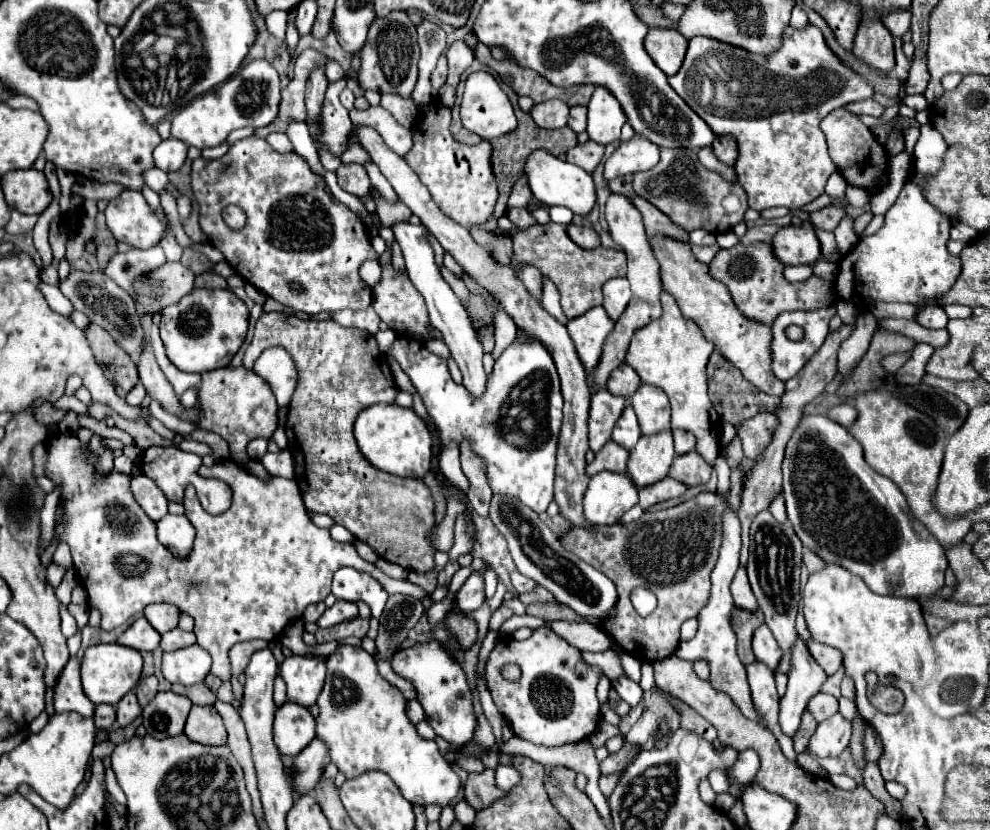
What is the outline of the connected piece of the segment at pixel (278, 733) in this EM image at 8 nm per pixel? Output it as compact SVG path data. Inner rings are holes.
M285 703L275 713L275 745L281 755L295 757L315 739L315 717L307 707Z

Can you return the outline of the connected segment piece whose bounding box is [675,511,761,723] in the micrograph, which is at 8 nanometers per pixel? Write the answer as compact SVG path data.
M727 511L723 515L723 545L721 545L721 553L717 559L717 565L711 571L711 597L707 601L707 605L701 609L701 613L697 615L699 621L699 629L697 635L691 641L679 643L675 649L675 655L685 659L685 661L697 661L703 659L709 665L709 683L715 691L721 691L725 695L731 697L731 701L739 707L739 711L751 719L761 723L761 717L757 715L753 701L751 701L751 691L749 691L749 683L745 677L745 667L739 661L737 653L735 653L735 633L731 629L731 611L733 611L733 597L729 591L731 579L739 567L739 549L741 549L741 527L739 527L739 517L731 511Z

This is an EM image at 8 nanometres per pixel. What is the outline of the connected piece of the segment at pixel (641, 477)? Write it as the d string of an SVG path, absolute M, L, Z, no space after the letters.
M671 431L643 435L635 449L631 449L627 473L637 487L647 487L669 475L673 459L675 449Z

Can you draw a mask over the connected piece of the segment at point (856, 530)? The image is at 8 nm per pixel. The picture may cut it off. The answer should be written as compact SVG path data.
M807 415L797 425L791 441L787 443L783 461L783 497L787 517L801 539L801 543L819 555L825 563L841 565L843 569L859 575L867 587L879 595L895 597L927 597L943 587L945 569L949 567L945 549L927 529L911 517L905 509L907 499L887 477L875 473L863 459L861 445L849 435L845 427L825 415Z

